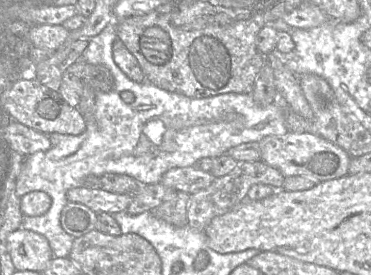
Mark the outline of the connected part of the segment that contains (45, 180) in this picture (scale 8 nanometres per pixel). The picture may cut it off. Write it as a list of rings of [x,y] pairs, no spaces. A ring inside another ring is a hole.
[[[113,20],[110,22],[103,31],[92,37],[89,40],[89,44],[85,51],[82,54],[82,60],[90,63],[90,64],[101,64],[106,66],[110,72],[112,73],[114,77],[114,87],[109,92],[96,92],[96,99],[95,99],[95,113],[92,122],[86,123],[87,128],[86,130],[79,135],[69,135],[69,134],[60,134],[60,133],[52,133],[49,134],[49,138],[51,141],[51,148],[47,151],[38,151],[31,155],[25,156],[22,170],[17,178],[16,182],[16,194],[18,197],[24,196],[26,193],[29,193],[31,191],[43,191],[46,192],[52,200],[50,209],[41,216],[25,216],[23,215],[21,228],[27,229],[36,233],[39,233],[43,235],[45,238],[47,238],[50,248],[52,249],[53,256],[56,258],[62,258],[62,257],[69,257],[72,244],[74,241],[74,237],[69,235],[64,231],[64,229],[61,226],[60,223],[60,215],[61,211],[64,208],[64,206],[69,202],[66,193],[71,188],[76,187],[83,187],[83,181],[84,179],[89,175],[96,175],[96,176],[102,176],[105,173],[115,173],[115,174],[126,174],[128,176],[133,177],[136,179],[140,184],[143,185],[150,185],[150,184],[157,184],[161,182],[162,176],[169,171],[172,168],[181,168],[181,167],[190,167],[194,166],[194,164],[202,158],[210,157],[210,158],[217,158],[225,153],[227,151],[237,145],[248,143],[248,142],[260,142],[262,139],[264,139],[267,136],[274,136],[274,135],[283,135],[288,132],[288,129],[286,127],[285,123],[285,109],[287,108],[288,103],[285,98],[283,98],[278,92],[276,100],[269,104],[268,106],[260,106],[256,104],[251,94],[240,94],[240,93],[226,93],[226,94],[220,94],[212,97],[207,98],[190,98],[178,93],[173,93],[166,91],[164,89],[161,89],[157,87],[156,85],[150,83],[150,82],[143,82],[138,83],[133,80],[131,80],[115,63],[113,54],[112,54],[112,48],[113,43],[117,39],[117,33],[116,33],[116,22]]]

